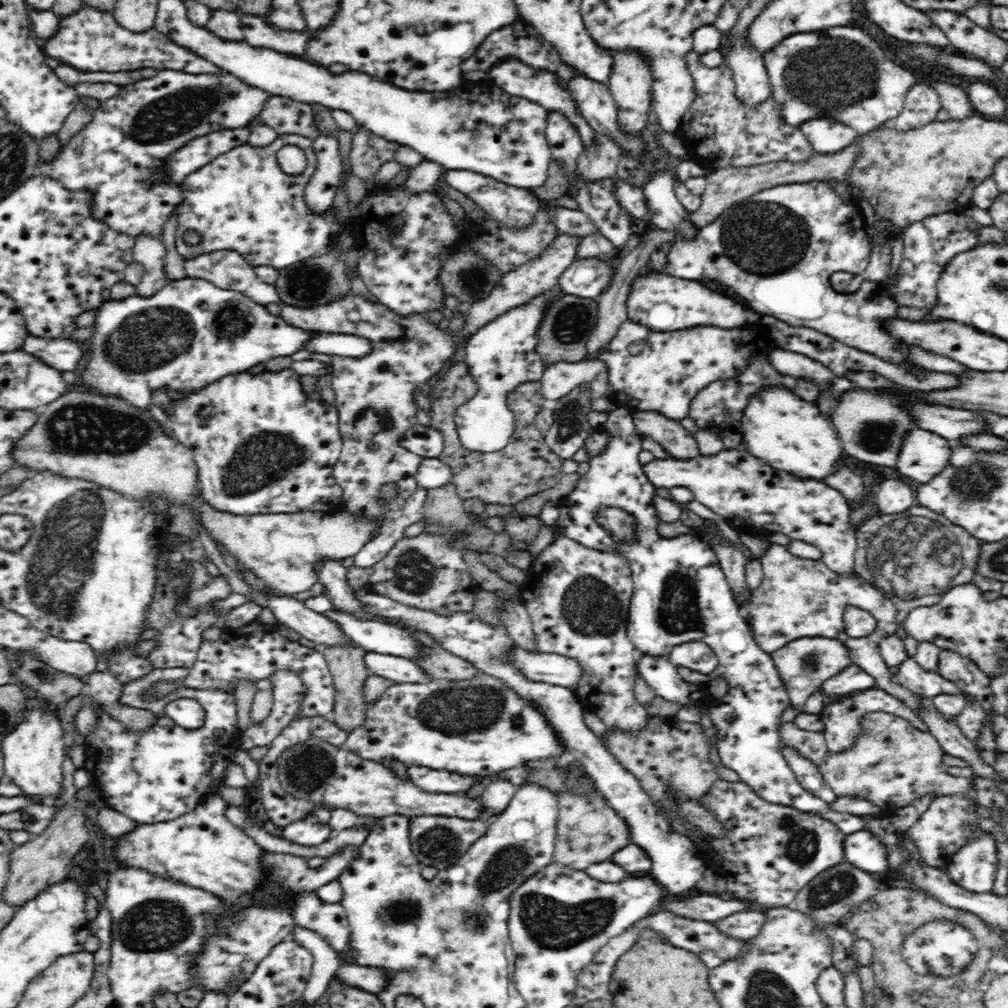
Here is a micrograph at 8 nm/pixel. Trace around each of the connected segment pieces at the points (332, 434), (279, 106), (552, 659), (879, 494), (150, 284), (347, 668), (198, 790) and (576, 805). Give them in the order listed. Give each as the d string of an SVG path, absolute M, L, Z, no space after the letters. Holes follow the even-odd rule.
M291 368L280 370L278 372L263 371L253 374L238 372L222 376L220 380L208 384L200 392L181 392L184 394L182 400L170 400L170 406L164 410L170 422L170 429L174 432L175 438L182 445L190 448L193 453L194 461L197 466L200 498L205 500L210 506L220 512L229 512L233 515L252 516L256 514L278 514L290 512L336 512L340 510L343 504L342 488L336 483L333 476L333 466L336 460L339 460L342 452L342 436L338 429L338 409L334 404L327 404L320 400L313 400L307 397L307 393L302 391L299 378Z
M270 95L260 121L272 127L278 135L300 135L312 142L319 135L311 105L287 96Z
M521 646L510 650L510 661L524 673L526 679L549 685L568 687L580 680L580 663L556 653L530 652Z
M880 480L876 486L876 506L882 515L898 515L914 506L916 494L904 482L896 480Z
M138 235L132 247L133 260L143 267L140 282L135 286L135 294L152 296L168 284L166 280L166 246L156 235Z
M336 645L322 646L321 651L330 669L336 693L333 721L340 729L346 729L349 733L365 721L367 702L364 699L363 686L370 674L363 658L367 650L360 645Z
M188 667L152 669L142 678L131 680L128 684L123 685L124 690L122 690L122 698L119 700L120 704L130 708L148 710L157 718L156 722L147 729L134 731L96 705L99 711L97 725L85 736L86 759L83 769L91 780L90 784L99 788L108 807L121 812L140 825L174 820L180 815L192 812L204 798L213 794L212 790L217 790L222 786L226 768L234 763L234 752L241 750L239 741L241 735L236 728L238 708L236 708L235 696L231 692L192 690L180 686L164 699L156 700L154 697L148 697L148 692L154 690L153 684L155 682L176 681L176 683L179 683L187 676L188 670ZM178 698L191 698L202 705L205 719L200 728L192 730L178 726L164 713L166 704L170 704Z
M556 792L558 820L556 824L555 862L584 871L589 865L610 860L611 856L624 848L630 840L630 831L618 813L599 794L577 794L577 792Z

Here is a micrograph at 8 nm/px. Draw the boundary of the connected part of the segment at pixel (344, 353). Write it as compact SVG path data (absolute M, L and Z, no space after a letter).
M316 333L306 343L306 349L342 358L358 358L371 353L372 341L350 333Z

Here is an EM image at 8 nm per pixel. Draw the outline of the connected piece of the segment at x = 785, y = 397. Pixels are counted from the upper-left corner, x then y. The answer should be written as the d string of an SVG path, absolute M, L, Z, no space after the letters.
M784 385L760 389L755 395L752 395L752 398L748 399L748 406L746 406L741 420L741 436L743 437L742 448L745 452L772 465L775 470L789 472L800 479L822 482L826 476L834 474L837 462L842 459L840 458L842 440L830 419L820 414L820 410L814 404L800 398Z

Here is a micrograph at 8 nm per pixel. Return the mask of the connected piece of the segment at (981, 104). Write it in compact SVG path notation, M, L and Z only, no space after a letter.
M972 84L968 88L967 95L979 114L990 116L990 118L1004 118L1007 116L1006 99L1004 99L992 85Z

